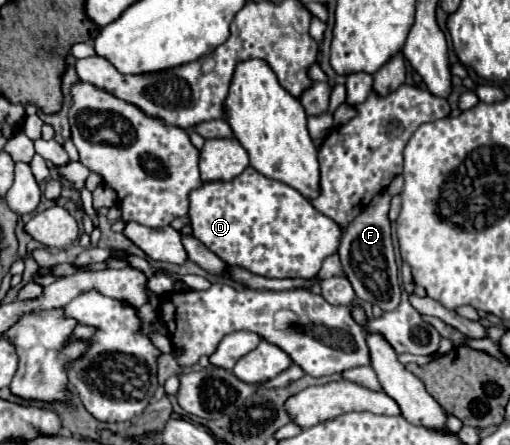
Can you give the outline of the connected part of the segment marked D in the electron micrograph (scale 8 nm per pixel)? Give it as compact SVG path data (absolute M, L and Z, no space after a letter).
M247 167L227 183L203 183L191 195L193 235L227 265L267 279L313 279L323 261L335 255L341 225L319 213L301 193Z

